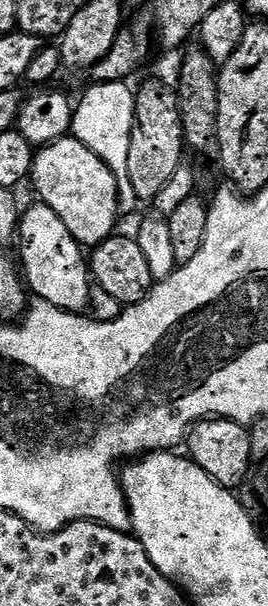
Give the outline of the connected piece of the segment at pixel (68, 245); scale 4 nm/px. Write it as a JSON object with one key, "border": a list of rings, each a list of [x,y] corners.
{"border":[[[35,202],[31,209],[22,213],[17,229],[17,245],[21,272],[32,297],[49,302],[65,312],[82,313],[93,300],[93,277],[84,249],[65,230],[65,222],[53,214],[49,205]]]}

